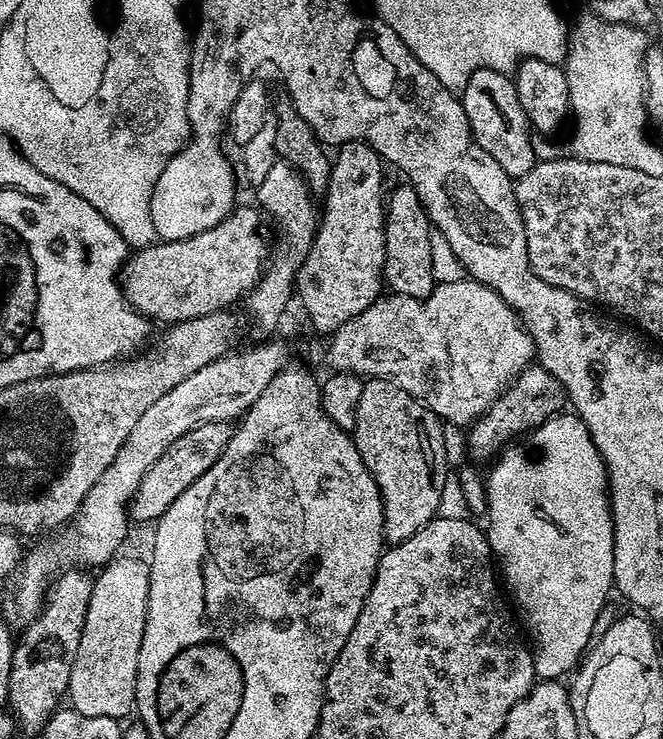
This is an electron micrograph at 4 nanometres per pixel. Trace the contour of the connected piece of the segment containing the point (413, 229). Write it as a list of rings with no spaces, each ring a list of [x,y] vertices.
[[[400,182],[386,196],[384,209],[384,284],[393,293],[419,300],[431,294],[437,282],[430,270],[430,234],[434,231],[418,194],[407,182]]]

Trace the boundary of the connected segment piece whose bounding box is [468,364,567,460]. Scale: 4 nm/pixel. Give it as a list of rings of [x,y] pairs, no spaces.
[[[539,364],[529,365],[508,385],[491,407],[472,422],[468,430],[468,448],[478,460],[493,459],[512,439],[525,435],[542,422],[548,421],[566,403],[567,393],[562,384]]]

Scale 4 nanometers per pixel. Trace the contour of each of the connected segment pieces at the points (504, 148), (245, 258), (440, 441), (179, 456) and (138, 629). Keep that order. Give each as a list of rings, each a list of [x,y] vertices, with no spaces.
[[[493,68],[474,70],[470,82],[464,87],[462,103],[472,137],[486,154],[490,154],[490,158],[494,158],[494,162],[498,162],[498,166],[502,166],[502,170],[506,170],[508,176],[519,178],[535,166],[538,155],[532,145],[534,129],[526,118],[526,110],[522,110],[522,102],[518,102],[516,82],[509,73]]]
[[[237,206],[222,222],[218,222],[218,226],[210,226],[210,230],[202,230],[202,234],[194,234],[185,240],[157,242],[149,248],[135,249],[122,268],[122,287],[128,306],[135,312],[141,312],[149,321],[164,320],[165,325],[231,309],[232,303],[247,294],[260,279],[270,252],[260,233],[261,213],[252,208]]]
[[[364,380],[362,399],[358,402],[358,418],[350,429],[350,435],[356,441],[358,454],[362,454],[362,462],[366,462],[366,470],[374,478],[384,503],[384,538],[389,545],[410,538],[422,526],[435,520],[438,510],[438,498],[442,495],[442,486],[450,475],[448,468],[448,452],[444,449],[444,432],[440,417],[434,415],[421,400],[406,394],[402,386],[392,380]]]
[[[227,420],[206,422],[182,434],[178,442],[170,442],[166,454],[162,454],[162,458],[158,458],[158,462],[154,462],[150,470],[146,470],[146,478],[142,478],[132,498],[132,503],[128,506],[129,517],[133,521],[155,522],[159,520],[162,514],[166,514],[166,510],[170,510],[170,502],[174,502],[174,498],[178,498],[178,494],[182,494],[186,486],[198,482],[198,478],[202,478],[202,474],[206,474],[206,470],[210,470],[210,466],[218,462],[218,458],[230,442],[233,431],[233,425]]]
[[[117,554],[103,565],[95,573],[92,582],[92,593],[90,594],[90,606],[86,610],[86,622],[82,626],[82,642],[78,642],[78,654],[74,654],[74,666],[70,670],[70,682],[68,683],[68,691],[66,693],[67,703],[78,714],[86,714],[90,718],[114,718],[123,721],[124,715],[130,713],[136,707],[136,675],[138,674],[138,650],[142,650],[142,630],[146,628],[146,598],[150,590],[150,578],[148,577],[148,565],[142,559],[136,556],[124,556],[125,554]]]

